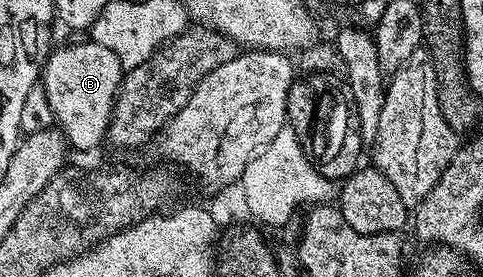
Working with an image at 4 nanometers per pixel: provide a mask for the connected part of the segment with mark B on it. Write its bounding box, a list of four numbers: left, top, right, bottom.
[40,41,124,150]

